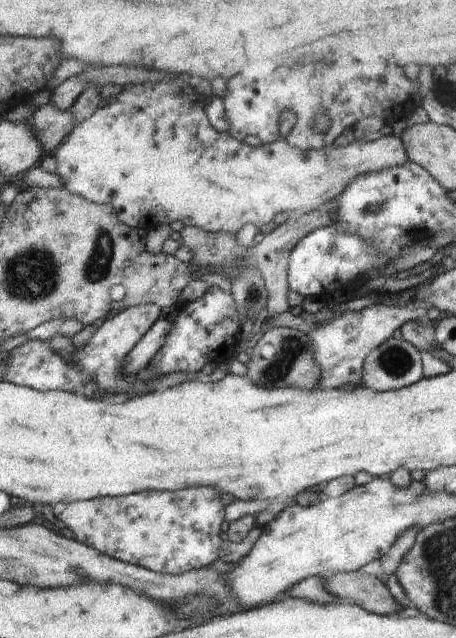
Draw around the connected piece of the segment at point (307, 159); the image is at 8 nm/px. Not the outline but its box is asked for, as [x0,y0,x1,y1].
[53,76,409,235]

